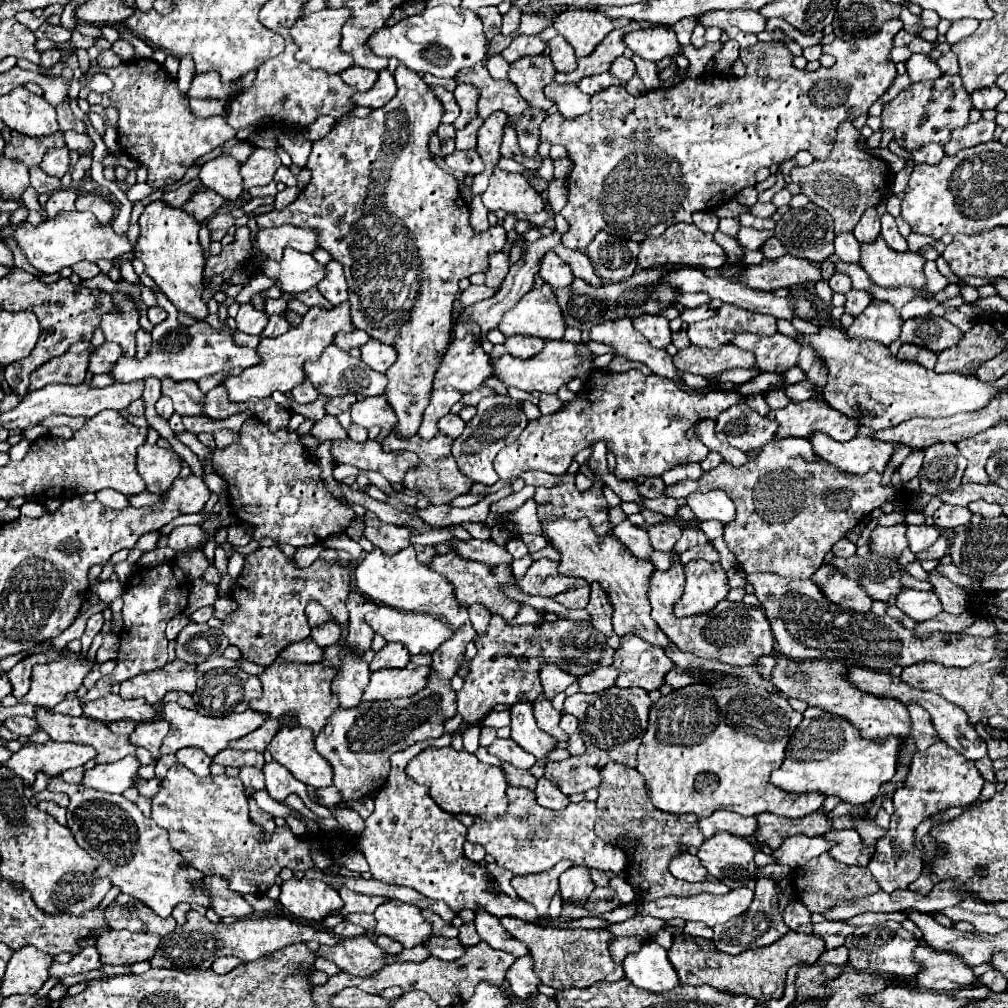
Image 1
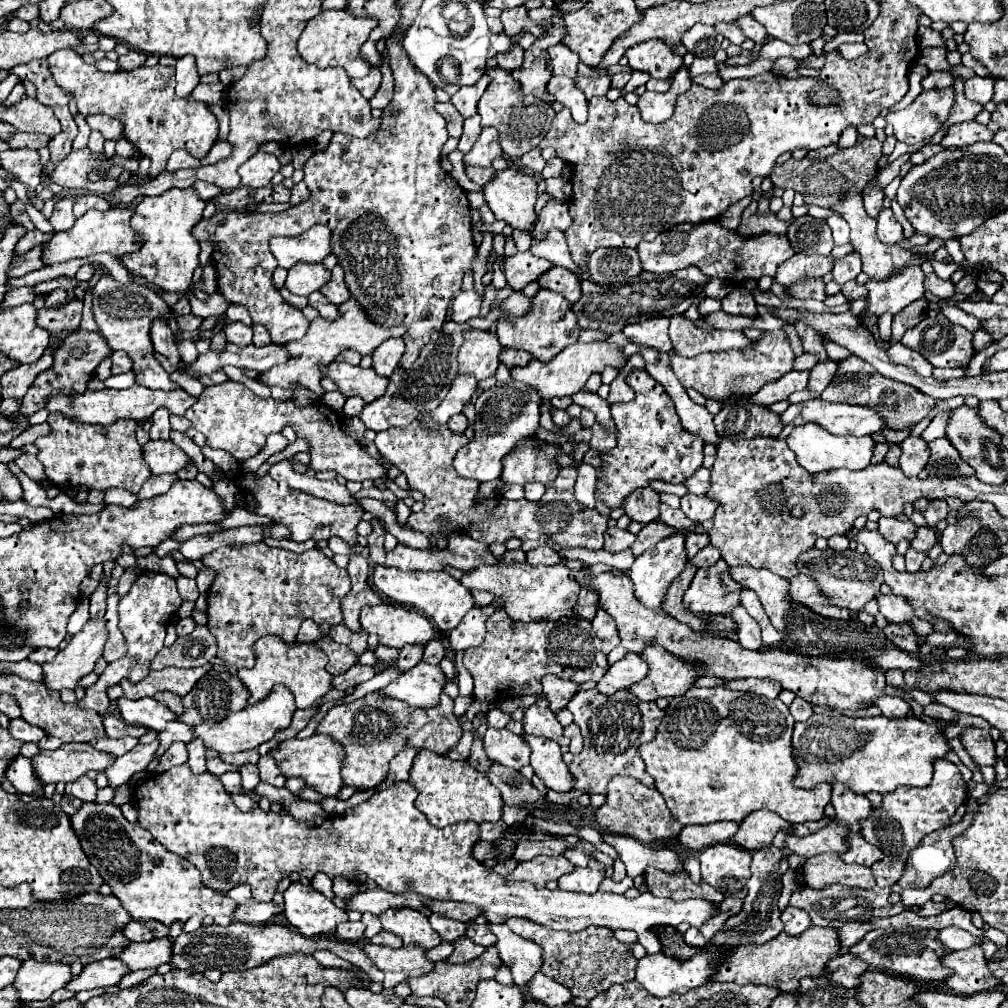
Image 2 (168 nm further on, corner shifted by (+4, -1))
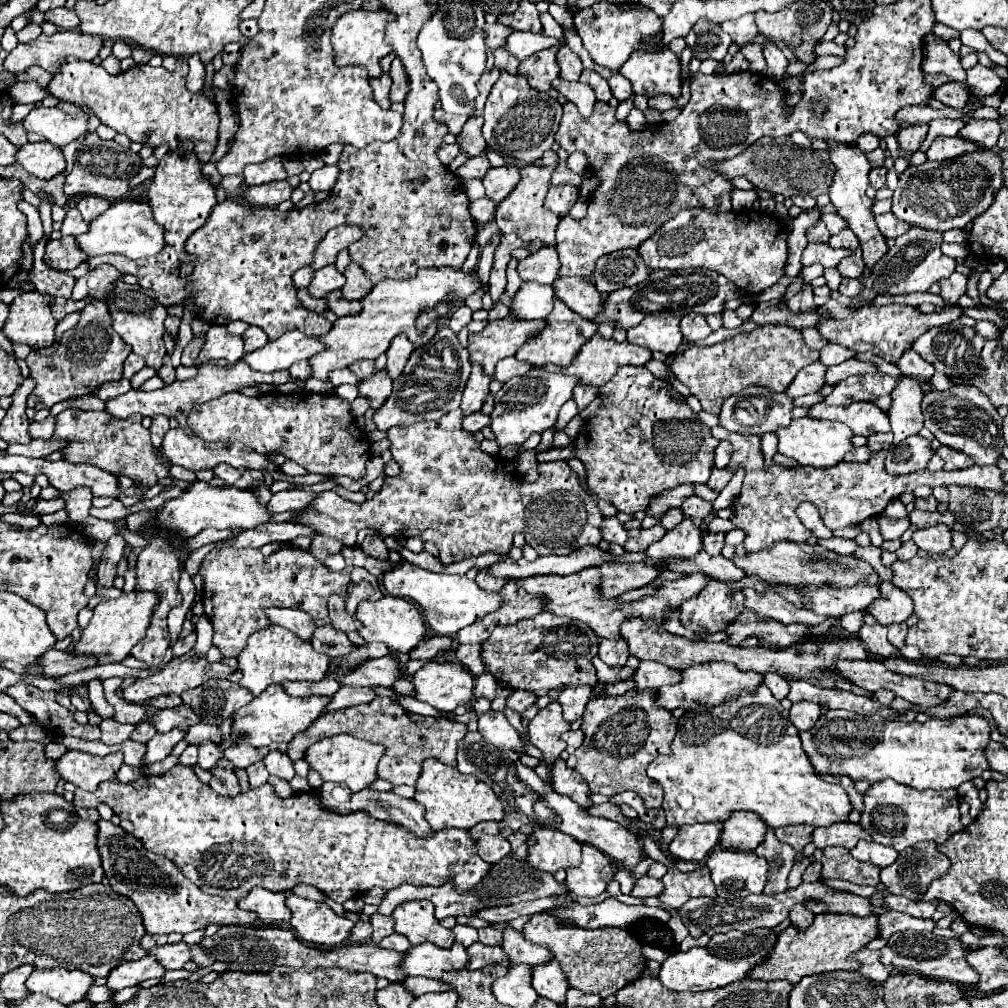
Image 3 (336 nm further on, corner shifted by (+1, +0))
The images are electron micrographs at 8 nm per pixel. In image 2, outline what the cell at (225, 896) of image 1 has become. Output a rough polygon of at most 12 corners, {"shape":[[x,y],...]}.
{"shape":[[248,885],[226,891],[236,901],[234,921],[266,923],[282,905],[258,903]]}

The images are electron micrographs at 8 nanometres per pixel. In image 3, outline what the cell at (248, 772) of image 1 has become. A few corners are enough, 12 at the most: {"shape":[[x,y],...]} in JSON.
{"shape":[[263,762],[251,764],[249,784],[263,786],[269,778],[269,772]]}

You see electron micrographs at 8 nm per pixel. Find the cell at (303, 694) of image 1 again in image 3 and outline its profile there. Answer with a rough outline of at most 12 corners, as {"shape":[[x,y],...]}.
{"shape":[[281,626],[255,632],[237,656],[259,696],[283,680],[325,678],[329,656]]}

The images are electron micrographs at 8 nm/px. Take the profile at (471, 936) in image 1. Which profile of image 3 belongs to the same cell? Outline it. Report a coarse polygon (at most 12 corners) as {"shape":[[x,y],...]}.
{"shape":[[481,928],[479,942],[501,944],[503,934],[495,928]]}

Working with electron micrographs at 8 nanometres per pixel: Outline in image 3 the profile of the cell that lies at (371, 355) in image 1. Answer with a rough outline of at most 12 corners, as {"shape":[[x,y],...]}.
{"shape":[[397,336],[387,350],[387,374],[397,378],[403,372],[413,344]]}

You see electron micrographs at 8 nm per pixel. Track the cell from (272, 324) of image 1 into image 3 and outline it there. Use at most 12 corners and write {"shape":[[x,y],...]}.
{"shape":[[247,328],[241,336],[245,354],[267,344],[267,334],[261,328]]}

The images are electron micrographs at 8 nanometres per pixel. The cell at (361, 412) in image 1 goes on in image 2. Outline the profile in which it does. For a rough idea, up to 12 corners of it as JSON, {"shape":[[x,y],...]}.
{"shape":[[468,323],[432,333],[360,419],[378,433],[436,409],[456,377]]}

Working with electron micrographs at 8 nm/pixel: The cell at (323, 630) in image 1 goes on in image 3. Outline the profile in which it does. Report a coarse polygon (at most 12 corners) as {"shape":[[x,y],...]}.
{"shape":[[267,608],[271,624],[311,640],[315,622],[305,612]]}

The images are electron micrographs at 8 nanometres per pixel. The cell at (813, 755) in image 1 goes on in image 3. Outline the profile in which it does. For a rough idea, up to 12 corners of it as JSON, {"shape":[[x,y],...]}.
{"shape":[[829,710],[817,772],[959,788],[987,770],[983,714],[923,724]]}

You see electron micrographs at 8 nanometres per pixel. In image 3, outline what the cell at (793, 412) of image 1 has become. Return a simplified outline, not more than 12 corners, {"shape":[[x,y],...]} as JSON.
{"shape":[[871,402],[811,406],[811,418],[837,420],[857,436],[889,432],[883,410]]}

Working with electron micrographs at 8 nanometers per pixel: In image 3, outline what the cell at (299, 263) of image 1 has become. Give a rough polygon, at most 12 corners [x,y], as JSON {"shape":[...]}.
{"shape":[[331,264],[315,272],[307,290],[325,298],[343,288],[345,276]]}

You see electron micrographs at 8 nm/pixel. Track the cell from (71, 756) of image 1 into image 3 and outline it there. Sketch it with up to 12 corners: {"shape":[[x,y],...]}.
{"shape":[[69,750],[57,760],[63,780],[97,790],[115,778],[121,752],[99,758]]}

